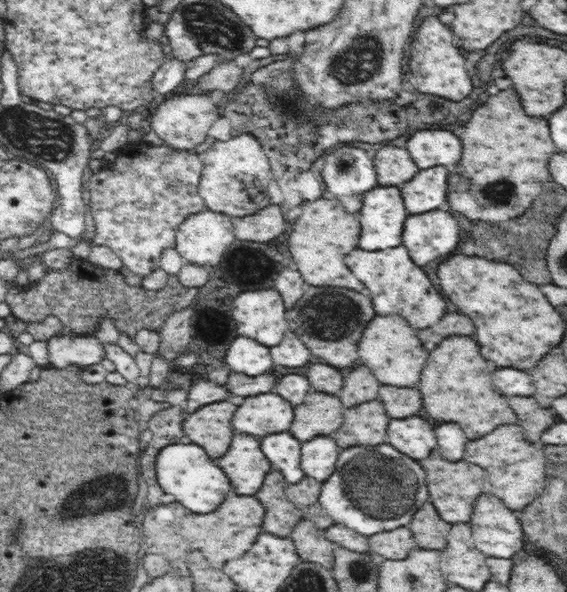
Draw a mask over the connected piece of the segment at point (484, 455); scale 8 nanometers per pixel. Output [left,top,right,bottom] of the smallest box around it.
[464,424,544,511]

